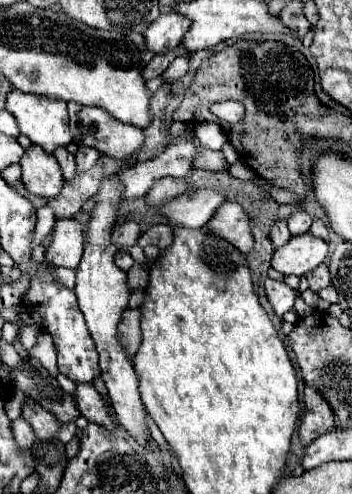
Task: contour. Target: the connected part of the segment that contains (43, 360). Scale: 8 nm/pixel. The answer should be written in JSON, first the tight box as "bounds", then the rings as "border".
{"bounds":[28,332,58,374],"border":[[[40,332],[38,334],[38,342],[34,344],[34,348],[28,350],[28,356],[36,358],[50,374],[56,374],[58,372],[58,368],[56,368],[56,350],[54,350],[54,344],[52,344],[50,334]]]}

